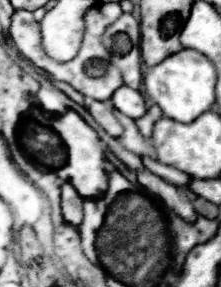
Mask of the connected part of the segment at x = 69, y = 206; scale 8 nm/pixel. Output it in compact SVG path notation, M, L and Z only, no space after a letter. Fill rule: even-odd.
M70 182L62 184L62 214L68 224L76 226L82 222L82 202L84 198L76 192Z

